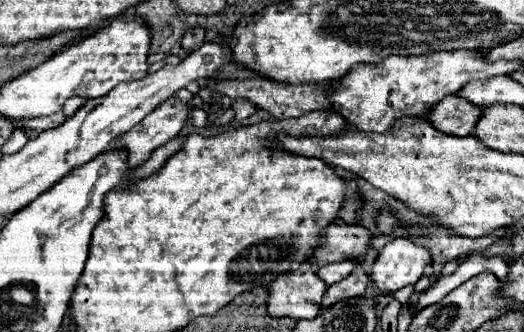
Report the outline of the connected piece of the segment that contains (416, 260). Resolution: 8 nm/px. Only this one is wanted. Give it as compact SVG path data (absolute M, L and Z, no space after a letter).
M407 238L391 240L375 258L371 270L375 298L395 294L405 286L413 286L429 264L431 256L425 248L413 244Z

